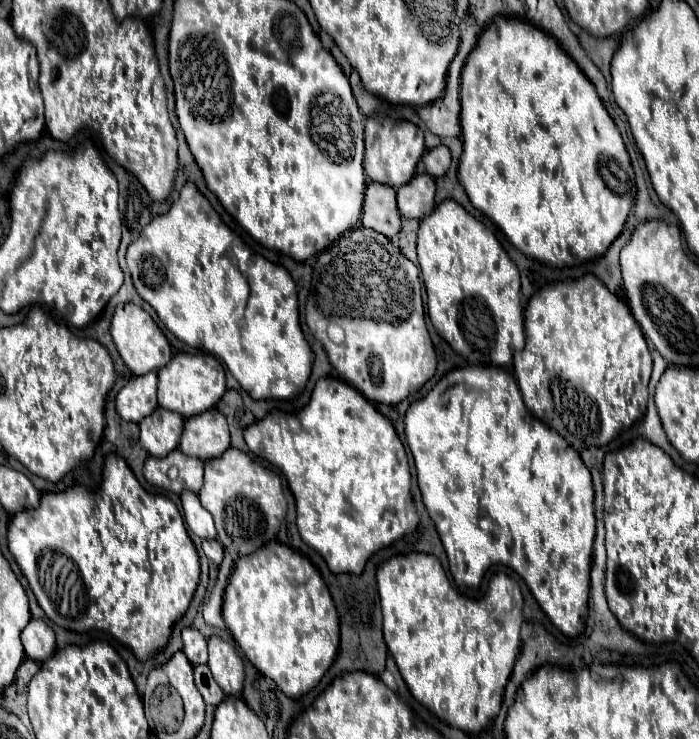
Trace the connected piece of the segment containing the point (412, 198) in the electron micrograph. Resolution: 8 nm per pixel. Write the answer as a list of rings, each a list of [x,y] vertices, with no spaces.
[[[426,173],[414,175],[414,179],[398,189],[398,211],[402,217],[422,219],[434,209],[434,179]]]

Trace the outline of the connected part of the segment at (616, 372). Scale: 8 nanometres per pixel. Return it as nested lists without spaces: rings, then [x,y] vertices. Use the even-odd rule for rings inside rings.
[[[584,275],[582,279],[576,279],[576,281],[550,283],[550,285],[542,287],[528,301],[528,307],[524,311],[524,328],[526,334],[525,347],[522,351],[514,353],[514,373],[516,373],[520,393],[524,397],[524,403],[544,425],[548,425],[550,429],[560,433],[568,441],[568,445],[572,445],[576,451],[582,451],[582,449],[588,449],[588,447],[602,447],[616,433],[620,433],[622,429],[634,425],[636,421],[640,421],[644,417],[644,405],[648,401],[648,381],[650,381],[650,373],[652,373],[652,357],[650,357],[644,333],[642,333],[640,325],[636,323],[636,319],[632,317],[630,309],[614,293],[610,293],[600,279],[596,279],[594,275]]]

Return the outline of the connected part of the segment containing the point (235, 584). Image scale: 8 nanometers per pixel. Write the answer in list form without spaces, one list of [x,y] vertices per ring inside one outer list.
[[[278,541],[236,561],[222,615],[246,659],[292,699],[318,685],[340,649],[338,613],[322,575],[306,557]]]

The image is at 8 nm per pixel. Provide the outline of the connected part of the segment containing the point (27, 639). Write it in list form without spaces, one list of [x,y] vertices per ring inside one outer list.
[[[30,619],[30,623],[22,631],[22,645],[30,659],[44,663],[54,655],[56,649],[54,631],[42,619]]]

